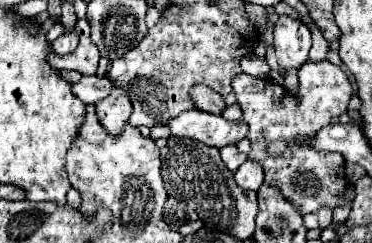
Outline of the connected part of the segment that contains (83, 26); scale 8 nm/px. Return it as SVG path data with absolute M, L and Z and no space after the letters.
M85 19L76 21L75 30L79 33L79 47L69 55L58 56L51 52L48 62L55 69L75 69L83 75L95 75L99 63L99 51L89 37L89 25Z

